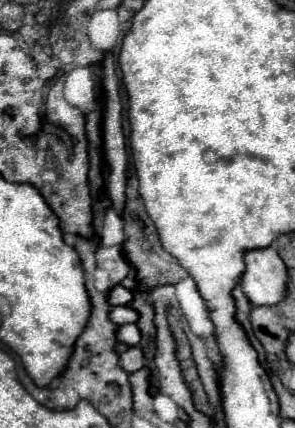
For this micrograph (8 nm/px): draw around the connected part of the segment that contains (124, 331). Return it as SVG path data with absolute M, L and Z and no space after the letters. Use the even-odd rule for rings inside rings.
M125 323L125 325L117 327L117 341L131 347L131 345L137 345L139 339L141 339L141 333L139 333L135 323Z

